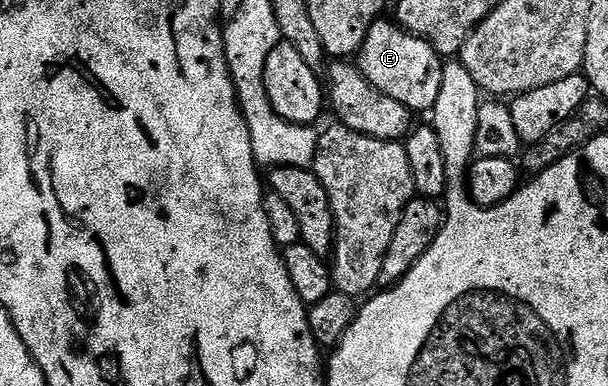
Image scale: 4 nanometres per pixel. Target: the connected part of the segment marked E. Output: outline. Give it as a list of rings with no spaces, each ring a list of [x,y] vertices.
[[[377,20],[371,23],[364,36],[364,42],[358,49],[356,65],[364,80],[368,80],[372,88],[380,88],[384,96],[400,100],[400,104],[404,104],[412,112],[433,111],[436,96],[440,96],[443,59],[434,51],[432,44],[409,34],[397,21]]]

